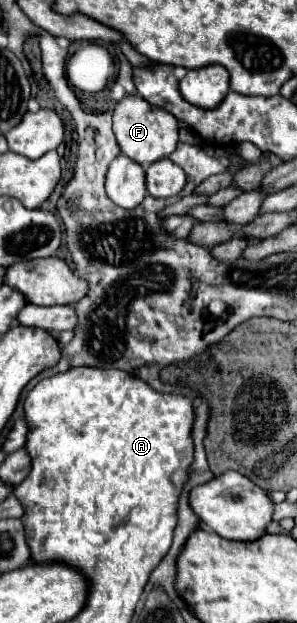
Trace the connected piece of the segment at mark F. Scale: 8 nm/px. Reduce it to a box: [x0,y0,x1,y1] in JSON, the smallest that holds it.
[114,94,178,168]

